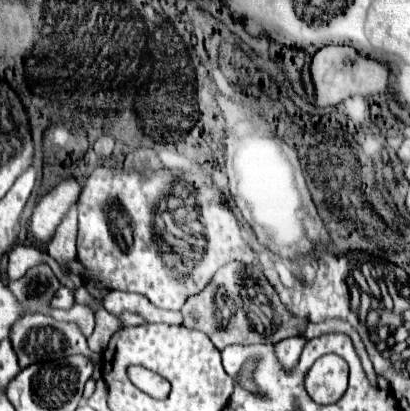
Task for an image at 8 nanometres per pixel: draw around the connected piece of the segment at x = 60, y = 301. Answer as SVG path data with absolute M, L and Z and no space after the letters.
M61 286L55 294L55 298L51 300L51 308L71 308L75 304L75 296L73 296L73 290Z

